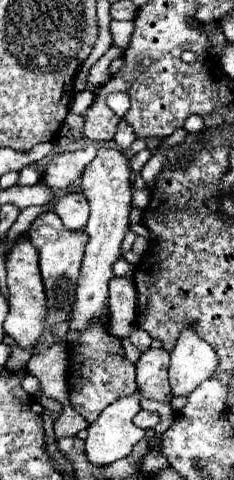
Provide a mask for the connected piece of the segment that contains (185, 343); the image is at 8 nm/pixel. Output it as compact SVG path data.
M185 328L171 352L169 384L171 396L189 396L203 380L211 378L217 368L217 354L205 344L193 328Z

